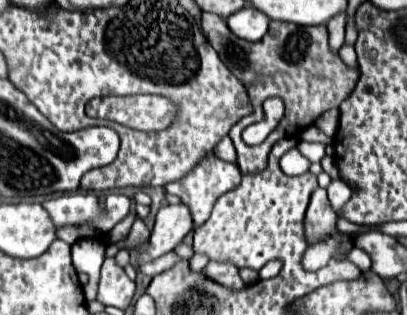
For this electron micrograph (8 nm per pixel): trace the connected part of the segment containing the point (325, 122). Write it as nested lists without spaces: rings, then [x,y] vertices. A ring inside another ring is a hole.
[[[331,109],[325,115],[321,115],[319,121],[315,121],[315,125],[321,133],[325,133],[327,137],[333,137],[339,127],[339,109]]]

